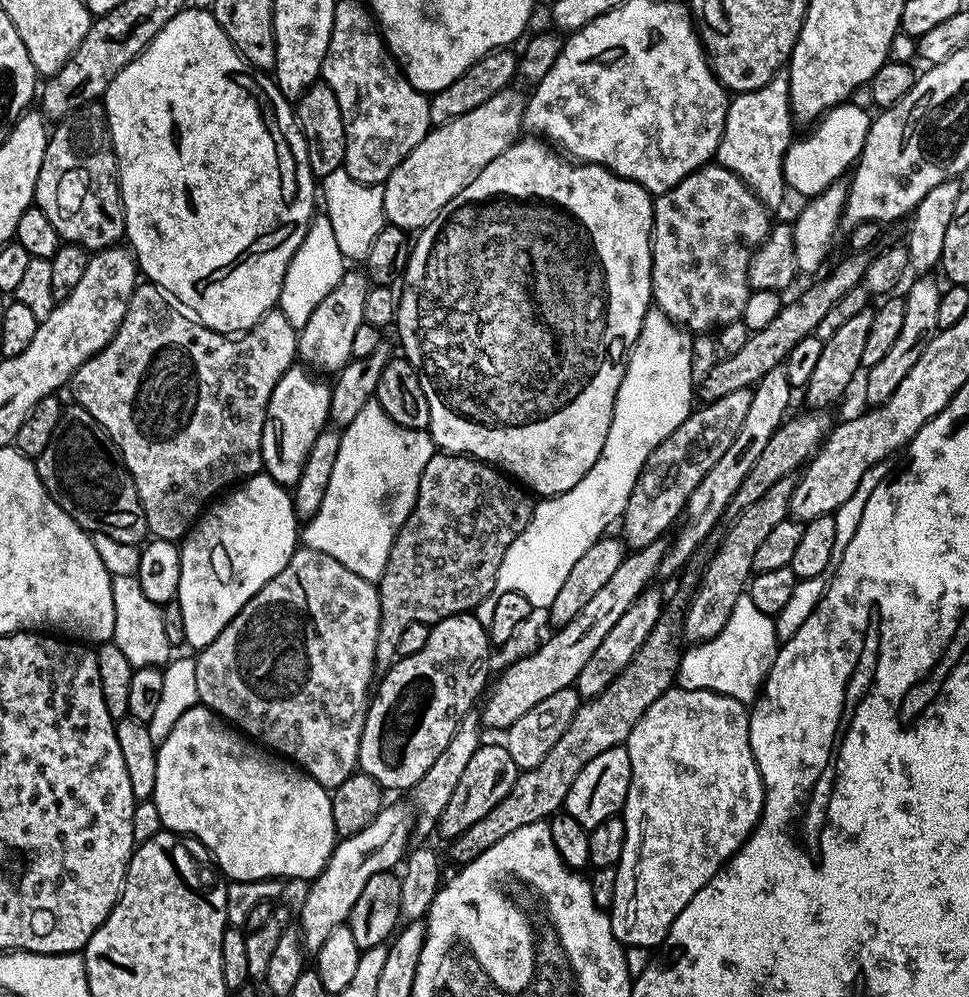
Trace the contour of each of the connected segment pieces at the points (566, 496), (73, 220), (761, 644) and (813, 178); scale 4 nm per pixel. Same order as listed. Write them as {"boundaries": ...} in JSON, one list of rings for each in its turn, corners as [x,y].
{"boundaries":[[[[649,310],[644,316],[644,325],[640,331],[640,336],[632,346],[632,351],[628,353],[626,357],[626,363],[624,366],[624,377],[622,382],[618,386],[618,394],[616,395],[616,401],[614,402],[614,410],[612,411],[612,421],[610,422],[610,430],[608,431],[608,437],[604,443],[604,449],[602,454],[596,460],[591,470],[584,475],[580,481],[577,482],[568,492],[562,493],[560,496],[545,497],[541,499],[534,507],[530,522],[523,528],[523,532],[528,532],[528,536],[524,536],[521,532],[507,548],[506,554],[503,556],[503,560],[499,566],[499,573],[496,576],[495,593],[500,595],[502,593],[514,592],[520,593],[530,604],[533,609],[546,610],[553,604],[554,598],[558,596],[558,591],[561,590],[562,585],[566,582],[566,577],[570,574],[570,569],[574,566],[575,562],[578,562],[578,558],[582,556],[590,548],[594,541],[598,540],[605,532],[603,532],[610,524],[616,520],[619,521],[624,515],[624,508],[628,504],[628,499],[632,493],[632,488],[636,484],[636,478],[639,476],[640,471],[644,469],[644,463],[648,461],[650,453],[656,449],[664,439],[666,439],[672,431],[677,428],[679,424],[684,421],[685,418],[693,411],[694,403],[692,404],[692,396],[694,400],[694,380],[692,384],[692,340],[693,337],[689,335],[685,329],[680,325],[672,323],[671,320],[664,317],[663,312],[659,310]]],[[[85,106],[65,116],[51,129],[42,158],[42,170],[38,170],[34,204],[44,211],[46,218],[50,218],[61,241],[87,248],[89,253],[95,254],[104,248],[119,245],[125,239],[124,204],[120,201],[116,152],[112,148],[112,138],[108,135],[103,107]]],[[[741,594],[724,629],[714,638],[697,643],[689,652],[685,651],[681,655],[679,687],[720,692],[741,702],[755,701],[777,651],[775,619],[758,610],[747,594]]],[[[849,102],[834,106],[824,113],[805,131],[809,132],[801,140],[796,138],[791,141],[784,158],[784,180],[787,187],[803,198],[811,198],[839,181],[860,159],[872,122],[873,117],[868,110]]]]}

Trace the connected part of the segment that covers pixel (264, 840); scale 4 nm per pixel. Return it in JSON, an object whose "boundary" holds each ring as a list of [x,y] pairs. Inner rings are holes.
{"boundary":[[[203,706],[186,710],[157,747],[156,757],[158,778],[154,778],[150,804],[156,807],[156,816],[164,823],[161,825],[169,832],[201,840],[229,881],[289,876],[292,880],[311,882],[336,849],[338,833],[329,789],[291,760],[265,750],[241,734],[217,712]]]}

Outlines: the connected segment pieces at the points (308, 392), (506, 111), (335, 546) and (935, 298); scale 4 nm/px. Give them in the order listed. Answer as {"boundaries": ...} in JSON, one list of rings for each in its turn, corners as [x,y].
{"boundaries":[[[[293,366],[286,370],[286,374],[282,374],[282,378],[278,378],[278,386],[274,386],[274,394],[270,394],[266,422],[262,430],[262,462],[263,471],[274,478],[274,482],[294,486],[298,478],[302,478],[306,458],[318,434],[329,423],[332,389],[319,379],[323,380],[307,367]]],[[[509,86],[498,94],[494,94],[494,98],[482,102],[482,106],[470,110],[470,114],[462,114],[450,122],[437,124],[429,130],[422,138],[422,142],[418,142],[418,146],[414,146],[414,150],[410,150],[410,154],[402,158],[400,165],[388,175],[383,183],[387,223],[393,228],[419,230],[430,222],[434,222],[442,206],[446,206],[446,202],[450,202],[454,194],[461,192],[484,167],[494,162],[494,158],[498,158],[498,154],[502,154],[509,146],[516,143],[524,128],[525,103],[525,93],[520,93],[516,86]]],[[[375,402],[362,406],[362,414],[343,429],[336,465],[330,474],[330,486],[326,486],[326,498],[315,516],[303,525],[303,543],[322,554],[330,554],[330,558],[338,558],[338,562],[354,570],[354,574],[373,582],[379,581],[388,565],[396,533],[416,503],[416,492],[420,489],[420,476],[426,462],[430,462],[433,455],[434,445],[427,431],[398,426]]],[[[918,278],[910,286],[910,290],[903,297],[904,317],[902,318],[902,330],[890,346],[890,350],[882,358],[882,362],[875,364],[873,368],[867,369],[868,381],[864,384],[864,392],[876,402],[887,402],[894,394],[898,382],[906,378],[906,374],[918,362],[922,345],[937,331],[938,322],[938,302],[942,291],[941,285],[936,285],[930,278]]]]}

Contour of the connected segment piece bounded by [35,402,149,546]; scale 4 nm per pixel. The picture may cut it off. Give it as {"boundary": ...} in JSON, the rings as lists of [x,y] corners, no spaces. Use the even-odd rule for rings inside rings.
{"boundary":[[[75,402],[69,404],[69,408],[67,405],[61,411],[58,426],[46,450],[42,450],[42,454],[35,461],[36,473],[40,475],[40,481],[44,483],[45,490],[52,495],[54,502],[58,502],[58,506],[66,510],[66,514],[70,514],[78,521],[81,528],[89,533],[110,534],[110,538],[114,538],[118,546],[136,543],[139,545],[149,535],[149,531],[134,478],[124,465],[124,460],[116,449],[116,443],[112,441],[110,434],[106,434],[101,424],[92,417],[90,410],[86,410]]]}

